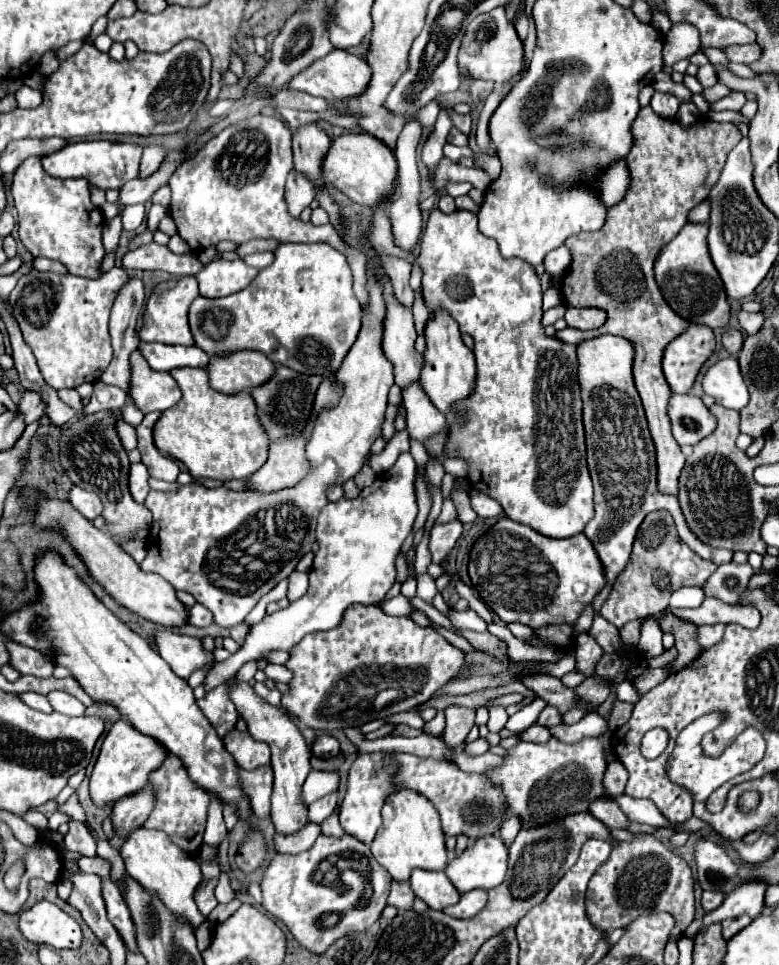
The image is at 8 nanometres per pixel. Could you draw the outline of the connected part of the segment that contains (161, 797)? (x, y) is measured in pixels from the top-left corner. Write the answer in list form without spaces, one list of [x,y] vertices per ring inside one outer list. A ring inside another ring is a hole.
[[[167,752],[163,764],[149,774],[147,784],[155,792],[155,806],[153,806],[147,822],[143,824],[143,828],[161,830],[171,838],[171,842],[175,842],[187,854],[197,854],[203,846],[203,832],[205,832],[205,820],[207,820],[211,796],[205,794],[205,790],[193,786],[193,782],[189,782],[183,762],[177,756],[173,756],[171,752]]]

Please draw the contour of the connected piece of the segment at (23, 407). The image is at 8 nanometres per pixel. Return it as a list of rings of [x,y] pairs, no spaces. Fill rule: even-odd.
[[[25,392],[19,402],[19,412],[25,416],[25,424],[39,420],[43,414],[43,408],[45,408],[45,404],[41,402],[39,394],[33,394],[33,392]]]

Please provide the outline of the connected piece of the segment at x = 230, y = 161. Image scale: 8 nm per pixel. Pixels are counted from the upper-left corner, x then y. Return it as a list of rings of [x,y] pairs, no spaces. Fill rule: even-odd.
[[[255,116],[243,126],[233,126],[229,130],[223,130],[217,138],[213,138],[213,142],[209,142],[209,146],[205,146],[205,150],[201,150],[201,154],[197,154],[191,160],[185,160],[169,180],[169,186],[173,192],[169,216],[175,220],[177,234],[189,246],[193,246],[191,250],[195,250],[195,252],[199,252],[207,246],[213,246],[221,240],[231,240],[237,244],[243,244],[243,242],[249,242],[255,238],[275,238],[279,242],[307,242],[307,244],[309,242],[329,242],[335,250],[339,250],[349,260],[354,280],[353,291],[361,304],[362,311],[364,311],[369,298],[365,288],[367,281],[365,254],[359,248],[341,240],[341,234],[329,222],[321,224],[321,226],[303,224],[301,220],[297,220],[289,214],[283,194],[285,194],[285,178],[291,168],[293,168],[291,132],[283,124],[283,120],[273,118],[273,116]],[[237,134],[243,134],[243,138],[237,140],[237,150],[231,152],[229,146],[237,138]]]

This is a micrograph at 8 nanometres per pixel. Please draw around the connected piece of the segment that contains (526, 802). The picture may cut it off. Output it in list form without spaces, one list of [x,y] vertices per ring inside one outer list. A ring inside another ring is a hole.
[[[607,730],[601,736],[595,738],[583,738],[575,744],[565,744],[557,740],[555,736],[549,738],[545,744],[535,742],[523,742],[519,740],[517,746],[507,750],[503,756],[503,762],[491,770],[485,772],[485,778],[503,790],[505,796],[505,816],[517,816],[523,826],[535,828],[543,826],[551,820],[565,818],[569,814],[577,812],[589,812],[589,806],[597,798],[611,798],[619,804],[619,808],[625,812],[625,816],[639,824],[649,824],[653,828],[669,826],[679,832],[699,832],[699,830],[713,830],[707,822],[703,824],[699,818],[689,818],[683,824],[669,824],[663,814],[653,806],[649,800],[637,800],[627,794],[621,796],[609,796],[603,786],[603,772],[607,768],[605,762],[605,750],[611,746],[613,732]]]

